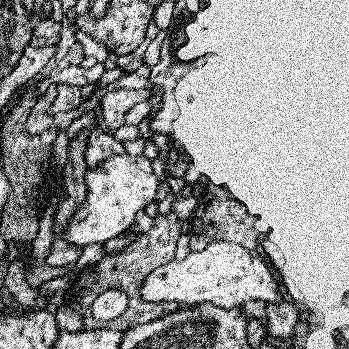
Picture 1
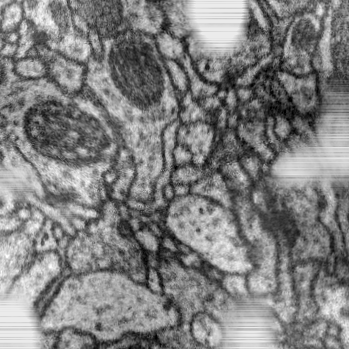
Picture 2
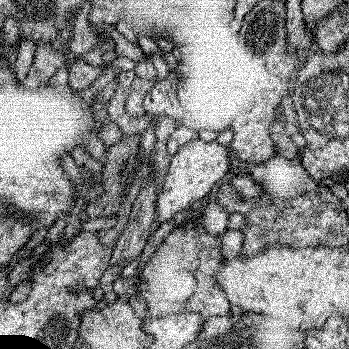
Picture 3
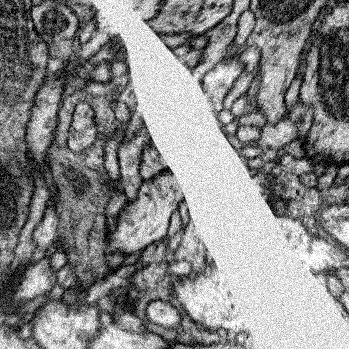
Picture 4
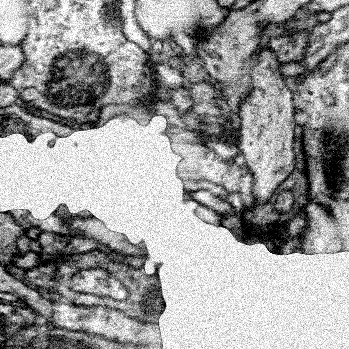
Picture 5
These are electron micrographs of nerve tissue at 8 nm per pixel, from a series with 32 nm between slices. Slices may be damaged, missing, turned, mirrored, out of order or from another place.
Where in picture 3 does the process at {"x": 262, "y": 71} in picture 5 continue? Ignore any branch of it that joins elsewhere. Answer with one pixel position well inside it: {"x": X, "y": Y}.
{"x": 302, "y": 291}

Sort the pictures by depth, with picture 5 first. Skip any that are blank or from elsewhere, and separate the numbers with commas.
5, 4, 1, 2, 3

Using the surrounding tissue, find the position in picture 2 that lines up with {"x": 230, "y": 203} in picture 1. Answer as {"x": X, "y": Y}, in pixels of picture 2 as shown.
{"x": 99, "y": 232}

